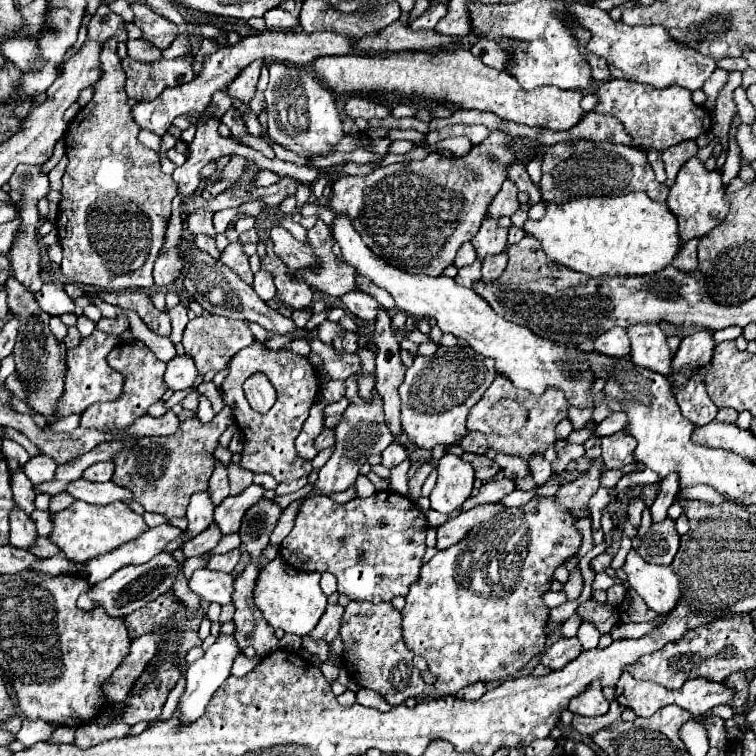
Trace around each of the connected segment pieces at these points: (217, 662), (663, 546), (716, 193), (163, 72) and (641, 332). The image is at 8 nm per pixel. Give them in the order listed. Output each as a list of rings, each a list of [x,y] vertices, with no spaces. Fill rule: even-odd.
[[[221,634],[217,638],[217,642],[209,650],[205,650],[205,656],[189,666],[189,670],[187,670],[187,688],[185,688],[185,692],[181,694],[181,700],[179,700],[179,708],[181,708],[181,714],[183,714],[185,722],[193,722],[205,712],[205,706],[211,700],[213,692],[231,676],[231,666],[233,666],[235,658],[239,654],[241,654],[241,650],[237,648],[235,636],[233,634],[229,634],[229,636]]]
[[[667,518],[665,522],[653,524],[649,528],[649,532],[643,536],[643,542],[637,550],[651,564],[667,566],[673,562],[677,548],[679,548],[679,534],[675,530],[675,522]]]
[[[693,156],[687,164],[683,164],[681,172],[677,174],[675,184],[669,190],[667,204],[669,204],[669,210],[679,220],[679,234],[683,242],[709,234],[709,230],[715,228],[727,216],[729,202],[725,200],[725,186],[721,176],[723,176],[723,170],[719,168],[707,170],[705,164],[697,156]]]
[[[127,56],[121,60],[123,70],[127,74],[125,92],[129,98],[135,98],[137,102],[155,100],[165,88],[179,86],[195,78],[191,70],[191,62],[193,56],[183,56],[173,60],[161,58],[155,64],[137,62]]]
[[[635,324],[633,328],[627,328],[627,332],[631,338],[629,358],[633,364],[661,372],[663,376],[673,374],[673,352],[659,324]]]

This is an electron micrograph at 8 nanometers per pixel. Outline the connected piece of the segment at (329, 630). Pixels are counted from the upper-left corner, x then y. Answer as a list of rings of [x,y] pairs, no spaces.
[[[329,604],[325,616],[319,620],[317,628],[313,628],[311,638],[313,638],[313,640],[323,640],[323,642],[331,644],[331,642],[339,636],[341,618],[343,618],[343,606],[339,606],[339,604],[331,606],[331,604]]]

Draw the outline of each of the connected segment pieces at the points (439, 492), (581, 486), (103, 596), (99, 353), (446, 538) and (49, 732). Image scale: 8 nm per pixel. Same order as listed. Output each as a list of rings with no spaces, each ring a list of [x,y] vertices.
[[[447,452],[439,460],[437,472],[439,472],[439,478],[429,496],[431,508],[443,514],[451,514],[471,496],[475,472],[469,462],[465,462],[463,458],[451,452]]]
[[[601,458],[591,462],[591,468],[583,474],[579,474],[573,482],[567,482],[559,488],[557,492],[557,502],[565,504],[567,510],[573,512],[573,516],[577,518],[589,518],[589,508],[587,502],[589,498],[597,492],[599,488],[599,478],[605,470],[605,464]]]
[[[161,552],[145,564],[129,564],[129,566],[117,570],[113,576],[109,576],[101,584],[95,584],[89,594],[79,596],[77,606],[81,610],[89,610],[93,604],[103,604],[103,608],[107,610],[109,616],[129,616],[131,612],[135,612],[137,608],[143,608],[145,604],[149,604],[157,596],[163,596],[165,592],[171,592],[173,590],[171,586],[177,578],[179,570],[183,570],[183,568],[179,568],[173,554]]]
[[[95,330],[91,336],[83,338],[77,348],[67,350],[67,356],[65,356],[65,360],[67,360],[65,392],[61,394],[61,400],[57,400],[57,412],[53,414],[51,424],[69,416],[69,414],[81,414],[87,406],[91,406],[95,402],[117,400],[121,396],[125,378],[117,370],[113,370],[106,360],[107,354],[119,343],[119,338]]]
[[[491,502],[491,504],[479,504],[467,512],[461,512],[457,518],[451,518],[447,524],[439,526],[437,548],[443,550],[443,548],[457,544],[459,540],[463,540],[469,534],[469,528],[483,524],[485,520],[491,520],[501,510],[505,510],[505,506],[501,502],[495,502],[495,504]]]
[[[23,720],[23,726],[21,730],[15,734],[15,740],[23,742],[25,746],[33,744],[33,742],[39,742],[39,740],[49,740],[55,732],[55,726],[47,724],[47,722],[35,722],[35,720]]]

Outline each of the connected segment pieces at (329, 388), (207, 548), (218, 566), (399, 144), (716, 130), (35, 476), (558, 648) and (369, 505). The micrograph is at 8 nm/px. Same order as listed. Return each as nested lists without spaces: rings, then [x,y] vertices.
[[[331,380],[323,386],[323,400],[327,404],[331,402],[339,402],[343,396],[345,396],[345,386],[343,386],[343,380]]]
[[[211,524],[209,528],[205,528],[205,532],[197,534],[193,540],[189,540],[185,546],[183,546],[183,554],[185,558],[191,558],[191,556],[201,556],[205,552],[211,552],[219,540],[221,540],[221,530],[217,524]]]
[[[231,550],[231,552],[227,552],[227,554],[211,556],[207,568],[209,568],[209,570],[221,570],[221,572],[233,572],[239,556],[241,556],[239,550]]]
[[[394,140],[394,141],[392,141],[392,143],[389,147],[388,153],[403,155],[416,147],[417,146],[414,143],[412,143],[411,141]]]
[[[731,72],[729,74],[729,82],[725,84],[725,88],[721,90],[719,94],[719,104],[713,112],[713,118],[715,118],[715,126],[711,128],[715,138],[721,140],[723,148],[727,148],[727,132],[729,132],[729,126],[731,126],[731,120],[733,116],[737,114],[735,110],[735,102],[733,102],[733,90],[741,84],[741,72]]]
[[[39,454],[35,458],[31,458],[25,466],[23,466],[27,478],[33,484],[43,484],[43,482],[53,482],[55,478],[55,470],[57,470],[57,462],[45,454]]]
[[[559,638],[549,650],[541,654],[541,664],[549,666],[551,670],[557,670],[569,664],[579,654],[581,654],[581,642],[577,638]]]
[[[391,490],[375,492],[369,498],[355,498],[355,500],[347,502],[347,504],[337,504],[337,502],[333,502],[327,496],[315,496],[315,498],[307,498],[303,502],[303,506],[301,506],[301,510],[297,514],[297,520],[295,520],[293,530],[287,534],[287,538],[279,546],[279,556],[285,560],[287,566],[291,566],[295,570],[305,570],[305,572],[331,572],[331,574],[335,574],[337,576],[337,588],[339,588],[339,592],[345,594],[349,600],[369,600],[373,604],[381,604],[381,602],[391,602],[395,596],[407,596],[409,586],[419,580],[419,572],[421,572],[421,566],[423,566],[423,556],[425,556],[425,550],[427,550],[427,544],[425,544],[427,528],[429,528],[429,522],[425,518],[425,514],[419,510],[419,506],[415,502],[411,502],[407,496],[395,494]]]

